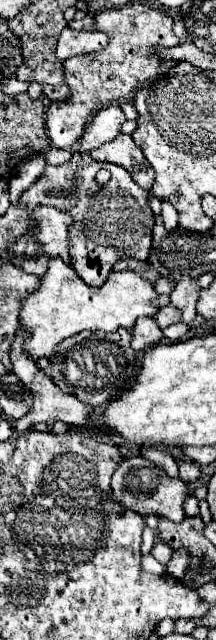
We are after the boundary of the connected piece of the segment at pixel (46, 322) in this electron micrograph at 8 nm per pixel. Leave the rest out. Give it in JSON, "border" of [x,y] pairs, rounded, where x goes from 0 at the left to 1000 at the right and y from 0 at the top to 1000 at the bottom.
{"border":[[[241,403],[222,425],[185,450],[139,459],[102,472],[93,503],[148,516],[148,525],[111,534],[111,547],[157,559],[250,556],[259,541],[380,519],[380,516],[472,516],[472,519],[537,519],[546,513],[611,516],[630,497],[685,494],[713,497],[731,491],[731,478],[713,475],[741,459],[722,456],[713,444],[676,434],[639,431],[611,422],[574,425],[509,425],[500,438],[463,450],[398,447],[398,441],[333,422],[333,416],[296,413],[278,403]]]}

